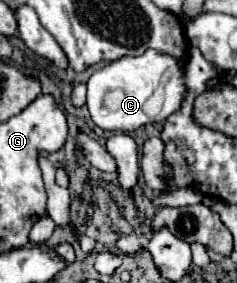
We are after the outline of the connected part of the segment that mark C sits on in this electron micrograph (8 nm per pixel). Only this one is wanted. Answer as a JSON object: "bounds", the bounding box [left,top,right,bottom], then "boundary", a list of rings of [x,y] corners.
{"bounds":[87,49,185,133],"boundary":[[[149,49],[147,53],[143,53],[139,57],[123,57],[119,61],[113,61],[113,63],[105,65],[103,69],[95,71],[91,75],[91,79],[87,81],[87,107],[89,107],[91,119],[101,129],[123,131],[123,133],[135,131],[137,127],[141,127],[145,123],[165,121],[181,105],[181,99],[185,95],[183,81],[185,81],[185,69],[179,67],[177,59],[167,55],[167,53],[159,53],[159,51]]]}

